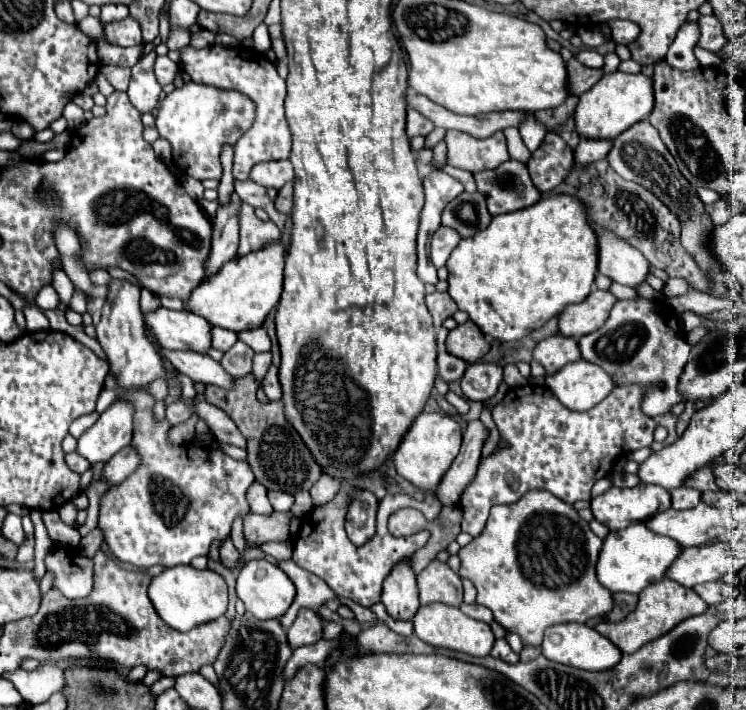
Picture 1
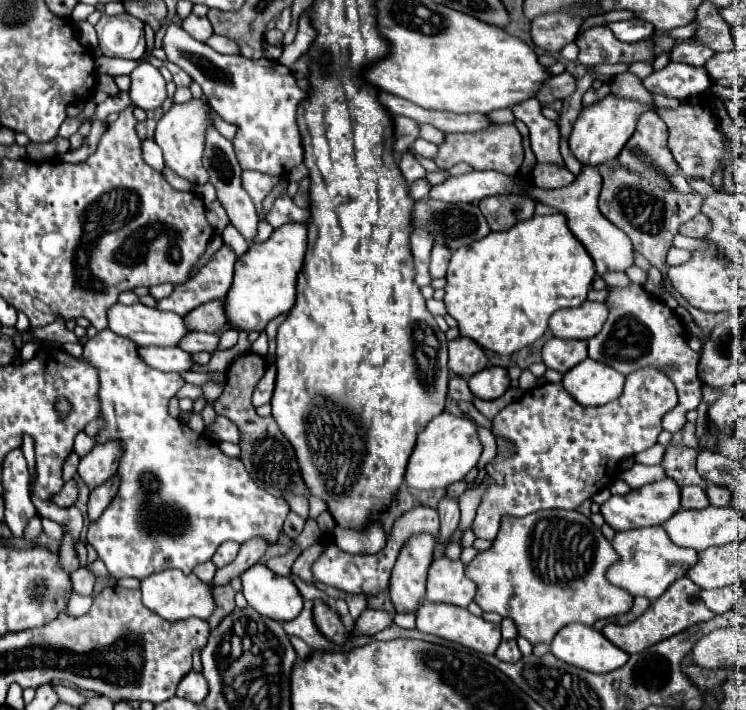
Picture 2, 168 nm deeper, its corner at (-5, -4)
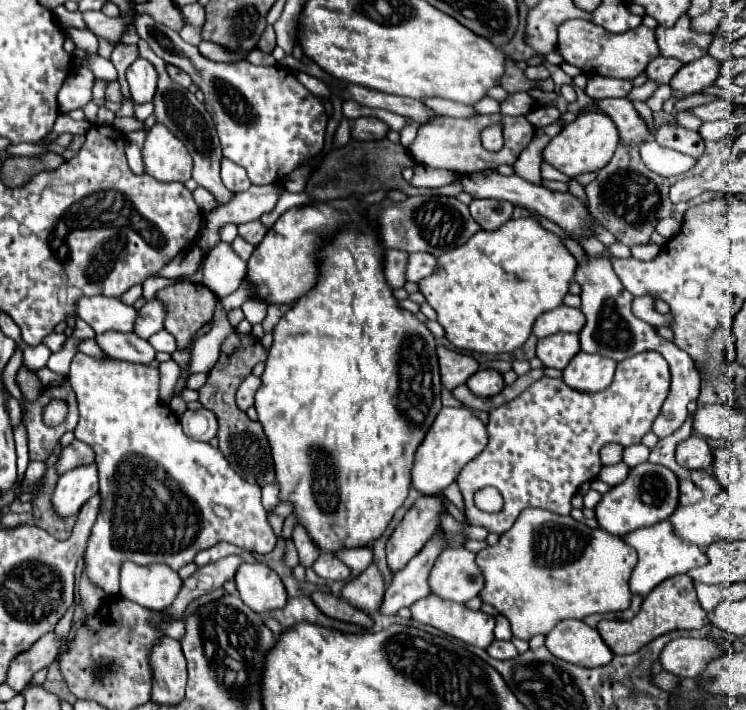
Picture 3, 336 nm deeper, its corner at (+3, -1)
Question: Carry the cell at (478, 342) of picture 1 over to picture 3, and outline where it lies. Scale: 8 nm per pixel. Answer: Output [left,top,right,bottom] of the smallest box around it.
[437,345,479,389]

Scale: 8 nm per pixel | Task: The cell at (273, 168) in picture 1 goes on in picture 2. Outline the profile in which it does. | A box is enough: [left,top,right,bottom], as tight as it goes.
[241,170,281,221]

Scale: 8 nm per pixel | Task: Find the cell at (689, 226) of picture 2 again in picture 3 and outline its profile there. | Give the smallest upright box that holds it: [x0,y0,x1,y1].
[657,217,681,239]

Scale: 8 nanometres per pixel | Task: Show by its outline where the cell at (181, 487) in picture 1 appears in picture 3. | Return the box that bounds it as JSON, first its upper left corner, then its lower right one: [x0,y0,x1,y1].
[69,353,277,595]

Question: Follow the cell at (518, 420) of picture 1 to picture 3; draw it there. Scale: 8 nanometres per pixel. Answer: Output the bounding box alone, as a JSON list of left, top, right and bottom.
[457,351,671,535]

